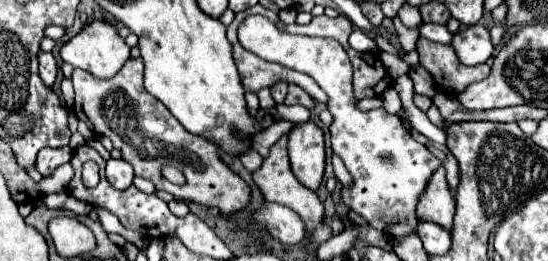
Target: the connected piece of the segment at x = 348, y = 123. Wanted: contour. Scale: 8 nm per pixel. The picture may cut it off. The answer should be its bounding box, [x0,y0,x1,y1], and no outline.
[237,16,441,240]

